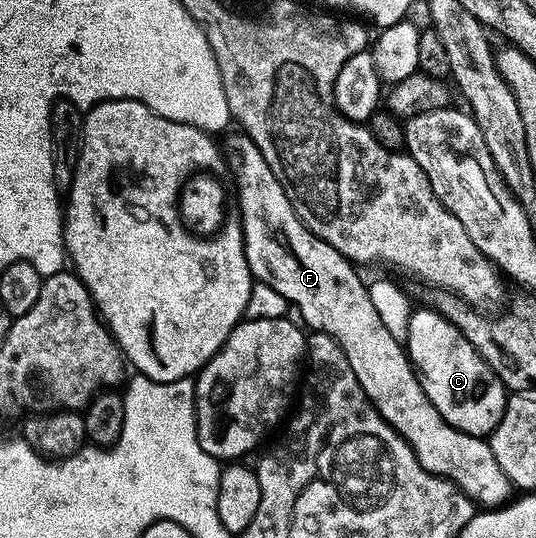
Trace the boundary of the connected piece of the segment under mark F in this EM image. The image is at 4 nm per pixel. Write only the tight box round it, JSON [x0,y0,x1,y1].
[223,132,515,508]

